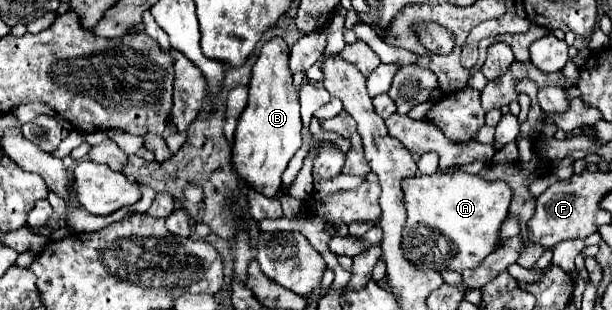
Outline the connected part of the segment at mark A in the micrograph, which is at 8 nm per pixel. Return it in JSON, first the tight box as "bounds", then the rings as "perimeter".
{"bounds":[401,171,511,271],"perimeter":[[[463,171],[457,173],[433,173],[433,175],[415,175],[403,181],[403,189],[405,189],[405,207],[407,207],[407,223],[405,223],[405,233],[403,233],[403,243],[401,249],[405,253],[405,257],[409,259],[411,265],[413,259],[423,261],[421,257],[413,255],[413,231],[419,225],[425,225],[433,231],[443,233],[445,237],[451,239],[451,251],[453,257],[449,259],[449,269],[453,271],[463,271],[463,269],[475,269],[489,253],[493,253],[495,249],[501,247],[501,225],[507,219],[507,209],[509,209],[509,201],[511,201],[511,189],[503,183],[503,181],[485,181],[479,179],[479,175],[469,175]]]}

